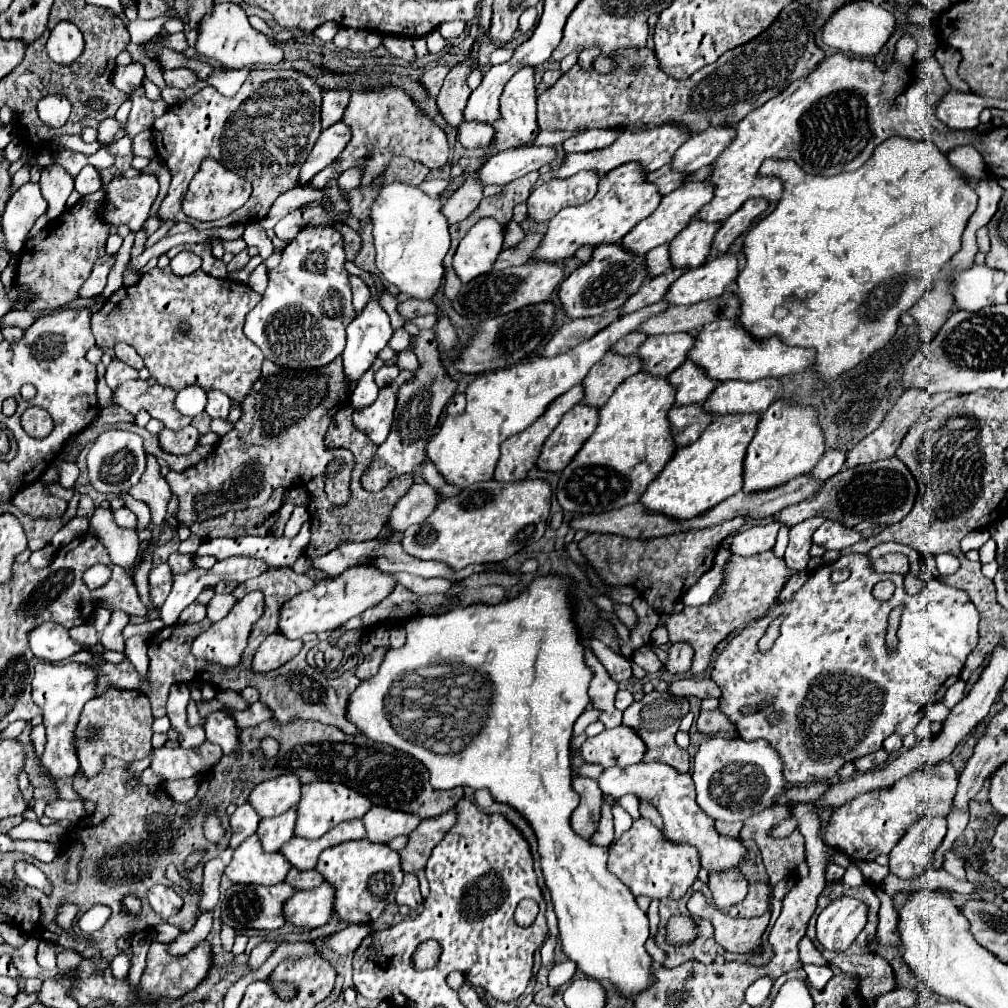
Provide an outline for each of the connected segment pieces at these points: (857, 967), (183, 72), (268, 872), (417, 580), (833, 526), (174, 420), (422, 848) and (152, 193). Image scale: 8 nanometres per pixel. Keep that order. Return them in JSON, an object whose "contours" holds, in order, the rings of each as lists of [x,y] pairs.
{"contours":[[[[840,881],[840,889],[836,889],[834,885],[826,885],[826,889],[824,889],[824,899],[820,899],[820,901],[818,901],[818,905],[820,905],[820,907],[826,907],[832,899],[838,899],[838,897],[842,897],[842,895],[852,895],[852,897],[860,899],[860,901],[863,901],[868,906],[867,924],[858,937],[856,937],[856,941],[854,941],[854,943],[852,943],[844,953],[828,953],[822,945],[818,945],[818,949],[822,951],[824,959],[826,959],[830,965],[836,965],[836,967],[840,967],[844,973],[854,975],[854,977],[860,981],[860,985],[858,985],[858,987],[860,987],[862,997],[864,997],[864,999],[874,1001],[878,995],[882,995],[882,993],[886,993],[886,991],[894,989],[894,975],[892,975],[892,967],[890,967],[890,965],[888,965],[888,963],[886,963],[878,953],[868,953],[870,943],[874,943],[874,939],[876,939],[876,927],[878,927],[880,901],[874,897],[874,891],[872,891],[870,883],[864,883],[860,889],[852,889],[852,887],[844,885],[844,883]]],[[[170,69],[170,71],[164,71],[164,79],[166,79],[168,87],[178,87],[178,89],[186,89],[186,87],[196,85],[200,81],[196,71],[192,71],[192,69]]],[[[250,835],[232,857],[232,863],[226,867],[224,875],[234,883],[260,883],[260,885],[276,885],[286,879],[290,871],[290,861],[276,853],[262,851],[262,843],[258,843],[258,835]]],[[[396,573],[393,575],[397,581],[404,583],[406,587],[410,587],[410,591],[414,591],[414,595],[446,593],[454,583],[450,579],[422,579],[422,577],[414,577],[414,575],[408,575],[408,573]]],[[[829,519],[822,523],[822,527],[819,527],[818,531],[812,535],[814,543],[822,545],[824,549],[836,549],[836,551],[850,547],[862,539],[864,539],[862,533],[848,529],[848,527],[842,527],[837,521]]],[[[126,381],[114,391],[114,399],[120,407],[136,415],[140,409],[146,409],[152,417],[160,419],[168,429],[180,431],[192,423],[192,417],[178,415],[172,407],[172,397],[176,393],[162,385],[148,385],[146,381]]],[[[456,809],[446,811],[446,815],[438,815],[438,819],[426,819],[420,823],[414,833],[408,835],[408,845],[400,851],[402,869],[416,873],[422,885],[422,895],[428,895],[428,881],[424,877],[424,865],[432,853],[432,849],[442,841],[446,831],[454,825]]],[[[142,173],[134,179],[114,177],[106,185],[106,203],[102,205],[102,219],[110,225],[128,223],[130,231],[138,231],[150,217],[150,207],[158,195],[158,177]]]]}

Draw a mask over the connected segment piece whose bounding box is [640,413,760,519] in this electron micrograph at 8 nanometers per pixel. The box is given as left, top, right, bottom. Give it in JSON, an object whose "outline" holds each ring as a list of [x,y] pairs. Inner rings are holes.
{"outline":[[[730,413],[716,417],[696,443],[680,447],[674,453],[664,471],[648,485],[640,501],[648,511],[664,513],[674,519],[690,519],[742,491],[746,447],[754,437],[758,421],[760,413]]]}

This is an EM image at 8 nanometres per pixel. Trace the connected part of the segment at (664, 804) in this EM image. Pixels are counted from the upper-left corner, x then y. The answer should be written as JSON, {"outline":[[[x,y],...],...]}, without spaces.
{"outline":[[[634,763],[630,767],[610,767],[604,769],[604,773],[598,779],[600,789],[618,799],[626,793],[634,793],[638,799],[648,801],[652,807],[656,807],[656,811],[662,815],[664,821],[664,829],[662,835],[670,841],[670,843],[688,843],[692,847],[698,849],[702,867],[710,873],[710,871],[726,871],[726,869],[734,869],[738,867],[744,859],[748,859],[748,849],[744,847],[744,843],[738,837],[728,837],[716,831],[714,821],[704,815],[704,811],[696,805],[694,801],[694,783],[690,779],[690,773],[678,773],[674,771],[670,765],[666,763]]]}

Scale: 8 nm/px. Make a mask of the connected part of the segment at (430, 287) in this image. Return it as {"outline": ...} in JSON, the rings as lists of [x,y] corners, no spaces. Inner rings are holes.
{"outline":[[[392,183],[380,191],[372,205],[370,221],[374,223],[376,267],[386,281],[418,301],[432,299],[444,283],[444,255],[450,247],[446,217],[442,215],[440,199],[424,195],[420,189]]]}

